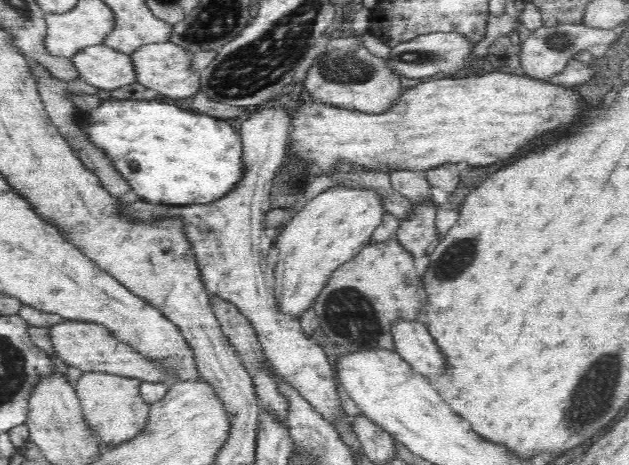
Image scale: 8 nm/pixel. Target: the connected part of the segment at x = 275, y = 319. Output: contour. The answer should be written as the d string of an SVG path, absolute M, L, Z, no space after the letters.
M283 97L265 101L242 122L241 138L249 172L245 172L245 180L237 184L237 192L207 204L163 205L140 199L122 207L121 215L142 224L159 223L161 219L182 220L185 238L189 241L206 290L211 296L218 295L234 304L249 319L272 368L297 389L325 421L334 426L344 410L337 393L335 371L327 360L327 353L301 331L299 318L281 314L274 302L273 240L265 234L265 214L271 210L271 182L285 160L285 146L292 128L292 117L283 104Z

